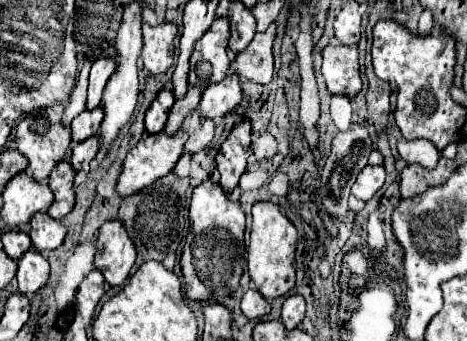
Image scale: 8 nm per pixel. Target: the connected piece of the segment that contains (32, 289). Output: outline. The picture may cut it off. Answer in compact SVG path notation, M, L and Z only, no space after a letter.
M31 248L29 252L25 252L17 260L17 264L19 264L17 282L19 282L19 292L21 294L31 296L47 284L47 280L49 280L49 262L43 258L43 254L39 254L37 250Z

